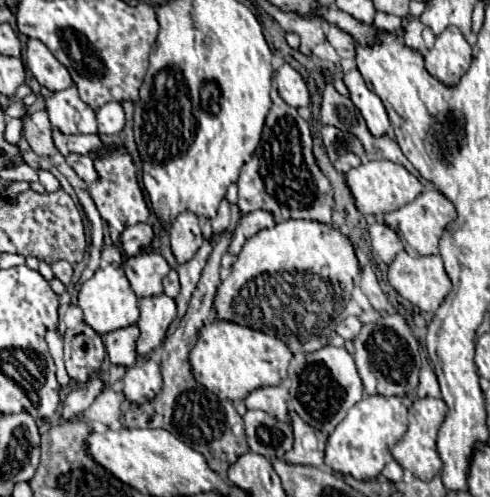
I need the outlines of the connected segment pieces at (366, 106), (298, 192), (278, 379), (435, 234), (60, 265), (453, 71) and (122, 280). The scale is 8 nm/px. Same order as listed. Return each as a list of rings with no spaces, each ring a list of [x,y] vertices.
[[[357,69],[343,73],[343,81],[351,93],[351,101],[361,111],[369,133],[373,137],[383,137],[391,127],[391,123],[387,119],[387,111],[383,107],[383,101],[365,87],[365,81]]]
[[[271,91],[273,107],[265,119],[261,143],[253,153],[253,159],[243,167],[239,187],[239,209],[245,213],[265,209],[275,217],[275,223],[287,219],[309,219],[319,223],[331,221],[333,189],[327,177],[315,163],[311,131],[305,119],[297,115],[297,109],[289,107],[277,93]]]
[[[213,321],[209,325],[205,325],[199,333],[199,343],[193,347],[191,355],[191,367],[193,367],[193,375],[195,379],[207,387],[209,391],[213,391],[219,399],[223,401],[243,401],[251,391],[259,389],[259,387],[269,387],[269,385],[281,385],[287,379],[287,367],[293,359],[291,349],[277,337],[265,335],[261,331],[249,329],[249,327],[241,327],[237,323],[229,323],[229,321]]]
[[[433,185],[425,187],[425,191],[405,207],[391,211],[389,215],[383,217],[385,223],[389,223],[395,230],[403,243],[405,251],[411,256],[437,255],[439,253],[439,237],[443,229],[455,219],[455,209],[449,203],[447,197],[443,197]]]
[[[57,261],[57,263],[51,265],[51,269],[53,269],[55,277],[57,277],[61,283],[69,285],[69,281],[71,281],[71,277],[73,277],[73,267],[71,267],[69,261]]]
[[[447,27],[425,55],[425,69],[445,85],[455,85],[471,65],[471,45],[457,27]]]
[[[117,261],[113,267],[99,269],[89,281],[83,283],[79,291],[79,307],[85,313],[85,323],[91,325],[97,333],[109,333],[119,327],[137,323],[139,319],[139,297],[133,293],[127,275],[123,273],[123,263]]]

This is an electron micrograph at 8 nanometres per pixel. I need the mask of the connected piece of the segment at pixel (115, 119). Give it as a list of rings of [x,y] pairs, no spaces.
[[[107,103],[97,111],[97,125],[99,133],[103,135],[117,135],[125,127],[125,113],[121,103]]]

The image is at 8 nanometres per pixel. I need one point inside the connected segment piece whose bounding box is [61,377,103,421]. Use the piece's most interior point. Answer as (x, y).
(77, 401)

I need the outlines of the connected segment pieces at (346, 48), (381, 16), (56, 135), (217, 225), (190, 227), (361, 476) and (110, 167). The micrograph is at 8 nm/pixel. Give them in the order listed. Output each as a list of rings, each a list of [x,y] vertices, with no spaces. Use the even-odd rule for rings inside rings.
[[[331,25],[327,29],[327,41],[333,45],[333,49],[337,51],[337,55],[341,57],[343,72],[348,72],[356,67],[355,43],[353,43],[353,39],[345,31],[341,31],[341,29],[337,29],[337,27]]]
[[[381,11],[375,13],[373,23],[375,23],[379,29],[385,29],[385,31],[397,31],[397,29],[401,29],[401,19],[399,19],[397,15],[381,13]]]
[[[53,129],[53,141],[63,155],[71,155],[71,153],[93,155],[105,147],[97,133],[95,135],[63,135],[59,129]]]
[[[223,199],[217,211],[217,217],[211,221],[211,227],[213,227],[213,233],[223,233],[225,229],[229,229],[229,225],[231,225],[231,211],[229,211],[227,199]]]
[[[185,211],[181,213],[171,227],[171,251],[177,263],[187,263],[203,243],[197,215]]]
[[[413,395],[407,397],[363,397],[355,407],[349,409],[347,417],[335,427],[325,443],[325,465],[335,473],[351,475],[357,481],[369,481],[379,477],[385,463],[389,463],[393,445],[407,431],[407,409],[415,401]]]
[[[115,149],[111,155],[95,159],[95,169],[99,173],[99,181],[91,185],[91,199],[95,201],[101,217],[109,223],[109,233],[111,233],[113,243],[117,243],[117,239],[125,227],[135,225],[139,221],[147,221],[149,207],[145,203],[143,191],[139,189],[135,165],[133,165],[131,157],[125,153],[125,149]]]

